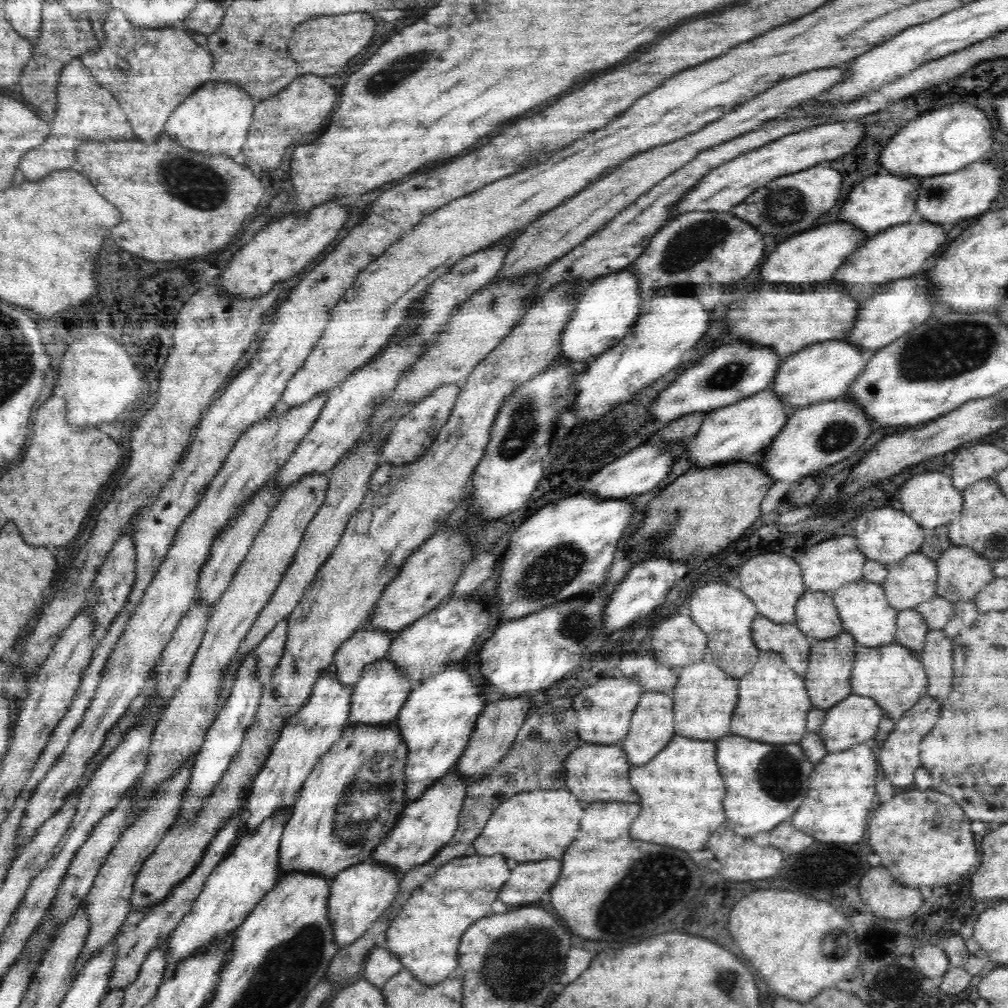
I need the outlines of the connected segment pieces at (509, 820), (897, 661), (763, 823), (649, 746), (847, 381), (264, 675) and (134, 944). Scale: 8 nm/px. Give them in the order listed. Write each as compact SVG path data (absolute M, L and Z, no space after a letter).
M536 789L534 792L520 792L500 804L472 844L476 854L482 856L504 854L506 858L514 858L518 862L544 858L562 860L564 850L576 840L574 832L580 828L582 812L584 808L566 790Z
M896 642L884 646L856 645L856 656L850 678L854 694L873 698L884 716L897 720L927 694L928 677L920 655Z
M728 735L715 742L716 760L726 782L724 810L732 830L751 838L790 820L808 794L810 774L814 770L814 764L808 762L799 743L770 744Z
M643 691L638 706L632 713L628 734L620 742L630 764L636 766L646 764L658 752L664 750L664 747L676 736L673 714L673 697L671 693Z
M824 341L783 358L771 389L778 399L794 408L807 407L822 401L842 399L846 396L856 376L864 370L869 355L848 341Z
M288 618L278 622L264 640L254 649L256 655L256 668L260 683L270 683L278 662L284 654L288 638Z
M240 814L234 815L226 822L223 822L223 825L216 831L214 838L208 843L202 855L202 860L192 870L192 874L188 874L188 876L184 877L184 880L175 884L163 901L143 911L131 910L129 912L115 937L118 950L116 950L116 956L114 956L116 957L116 964L114 964L114 970L112 970L112 978L110 978L110 984L108 984L108 991L113 988L125 988L127 984L134 982L148 953L171 938L173 930L180 924L184 916L190 912L194 901L202 892L207 878L212 875L216 866L219 866L220 862L223 862L226 858L228 848L234 844L234 840L236 840L236 836L240 832L240 822L242 824L245 823Z

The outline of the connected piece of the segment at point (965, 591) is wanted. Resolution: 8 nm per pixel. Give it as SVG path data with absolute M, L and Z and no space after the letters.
M951 545L935 561L938 571L936 594L951 603L972 601L984 586L996 577L994 576L990 560L980 556L970 547Z

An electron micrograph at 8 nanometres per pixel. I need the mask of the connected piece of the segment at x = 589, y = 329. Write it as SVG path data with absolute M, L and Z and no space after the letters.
M630 268L597 279L583 289L572 314L561 336L561 355L572 362L584 362L590 356L610 350L636 325L641 314L639 281Z

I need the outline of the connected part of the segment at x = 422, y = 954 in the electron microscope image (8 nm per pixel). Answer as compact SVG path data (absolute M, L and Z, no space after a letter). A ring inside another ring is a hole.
M476 854L470 858L466 858L465 855L453 858L452 862L438 868L436 874L420 890L416 890L410 896L406 906L392 920L385 932L386 948L400 958L403 968L406 966L408 972L424 984L432 985L450 978L455 974L454 970L458 968L458 944L460 944L462 934L466 932L468 926L472 926L476 922L476 918L482 918L484 914L490 912L490 904L498 894L496 888L502 886L506 880L508 880L508 866L502 858L476 860ZM474 886L476 886L476 906L466 906L466 904L474 904L474 902L468 902L468 898L466 898L466 892L472 892Z

